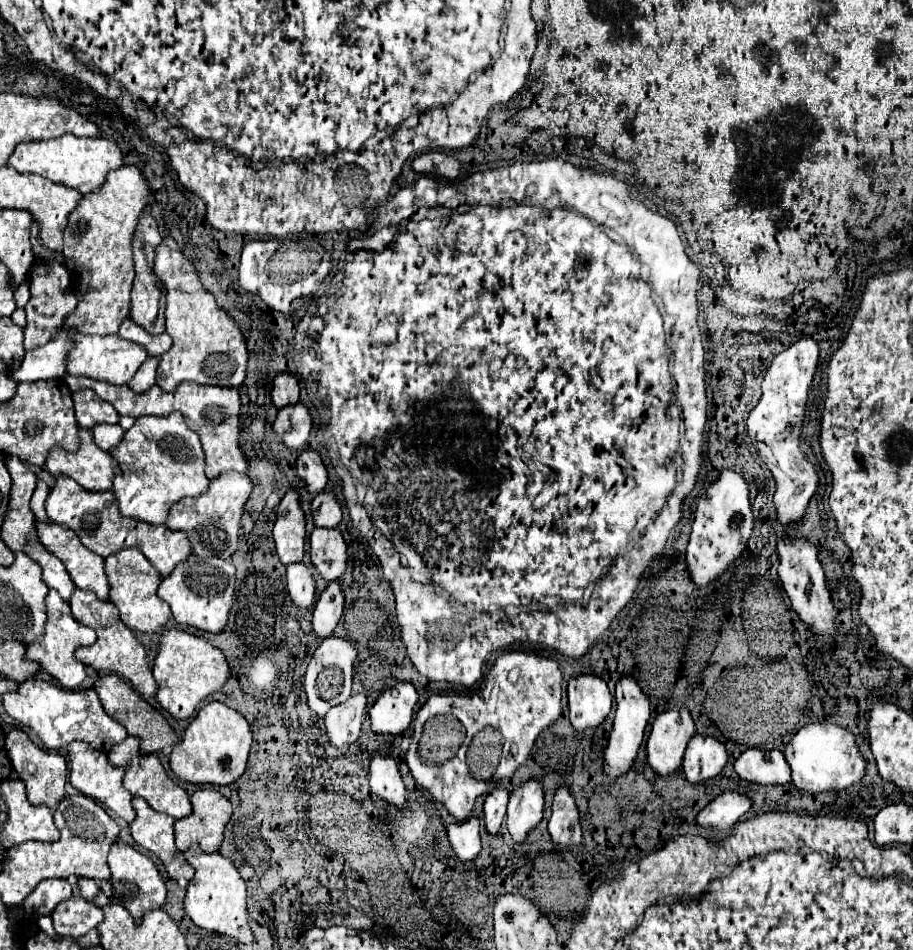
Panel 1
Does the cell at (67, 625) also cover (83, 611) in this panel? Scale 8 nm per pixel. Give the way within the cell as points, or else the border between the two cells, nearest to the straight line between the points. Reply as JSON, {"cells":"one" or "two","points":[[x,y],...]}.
{"cells":"two","points":[[68,601],[75,620],[96,632],[96,642],[92,646],[79,648],[75,652],[76,659],[86,664],[86,666]]}

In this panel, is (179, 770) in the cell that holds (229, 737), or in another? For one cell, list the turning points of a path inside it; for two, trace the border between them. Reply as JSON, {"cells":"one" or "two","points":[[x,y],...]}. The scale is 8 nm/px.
{"cells":"one","points":[[210,745]]}

